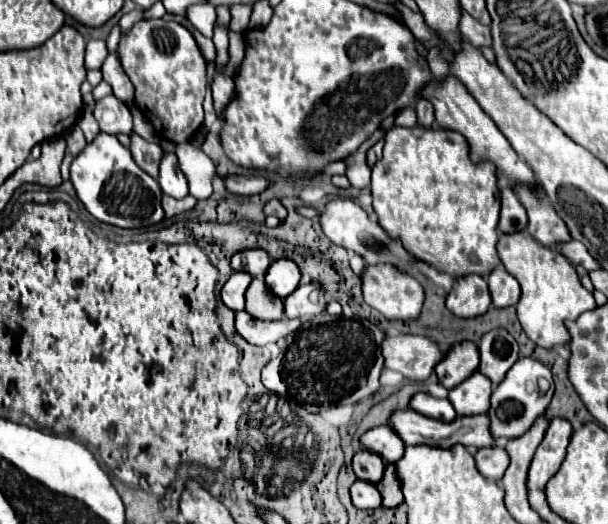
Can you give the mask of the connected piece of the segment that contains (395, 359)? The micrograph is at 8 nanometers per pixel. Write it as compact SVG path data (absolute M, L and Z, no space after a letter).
M423 335L385 337L383 357L385 367L403 373L411 381L425 381L435 365L445 357L435 341Z

